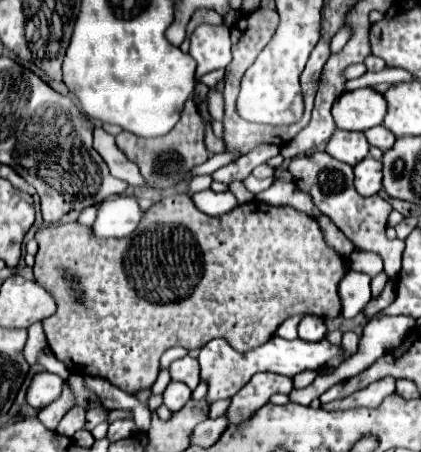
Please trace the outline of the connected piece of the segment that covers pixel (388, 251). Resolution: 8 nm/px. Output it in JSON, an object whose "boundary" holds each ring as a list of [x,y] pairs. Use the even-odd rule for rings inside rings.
{"boundary":[[[316,151],[310,155],[302,155],[302,157],[294,157],[288,163],[288,171],[294,177],[294,181],[312,195],[314,205],[332,219],[332,223],[356,245],[356,249],[362,251],[372,251],[376,255],[382,257],[384,261],[384,273],[394,279],[400,271],[400,259],[402,259],[402,251],[404,251],[404,241],[398,238],[388,239],[384,229],[386,229],[386,221],[388,215],[392,211],[390,203],[384,201],[380,195],[372,195],[372,197],[362,197],[356,189],[354,189],[354,171],[350,165],[336,161],[334,157],[330,157],[326,151]]]}

